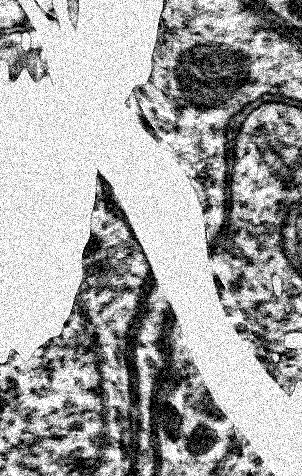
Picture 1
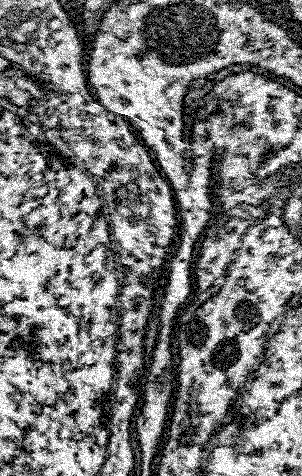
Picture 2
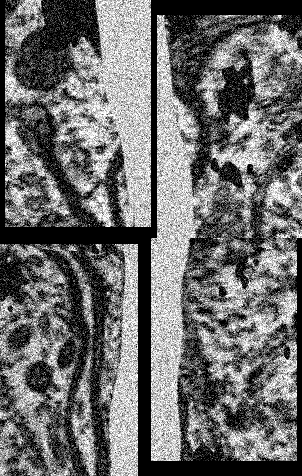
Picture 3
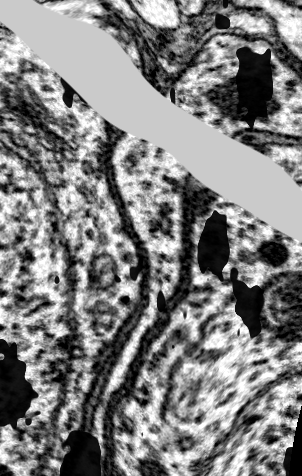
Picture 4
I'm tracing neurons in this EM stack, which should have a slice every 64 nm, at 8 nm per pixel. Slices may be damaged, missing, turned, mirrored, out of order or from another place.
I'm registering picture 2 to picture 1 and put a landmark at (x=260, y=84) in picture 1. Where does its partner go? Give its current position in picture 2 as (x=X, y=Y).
(x=226, y=53)

